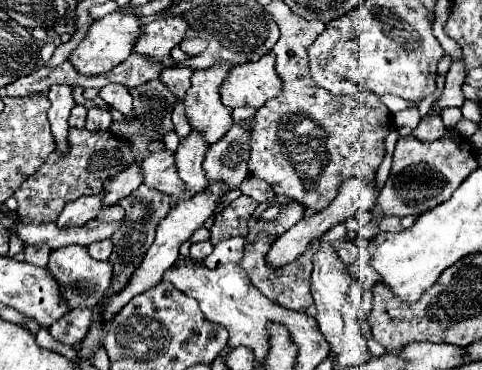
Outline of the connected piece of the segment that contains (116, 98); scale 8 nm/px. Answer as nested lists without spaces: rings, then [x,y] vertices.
[[[106,85],[100,89],[100,97],[116,111],[124,115],[132,113],[132,95],[124,85]]]

